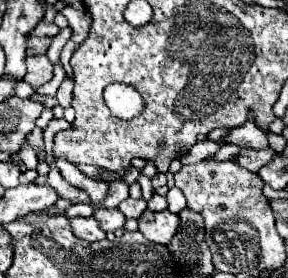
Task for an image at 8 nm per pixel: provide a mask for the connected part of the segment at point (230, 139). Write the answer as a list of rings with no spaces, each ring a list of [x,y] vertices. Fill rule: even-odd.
[[[248,119],[242,127],[236,127],[230,131],[228,137],[222,139],[224,143],[234,143],[238,147],[254,147],[254,149],[266,149],[268,147],[268,133],[262,131],[252,119]]]

